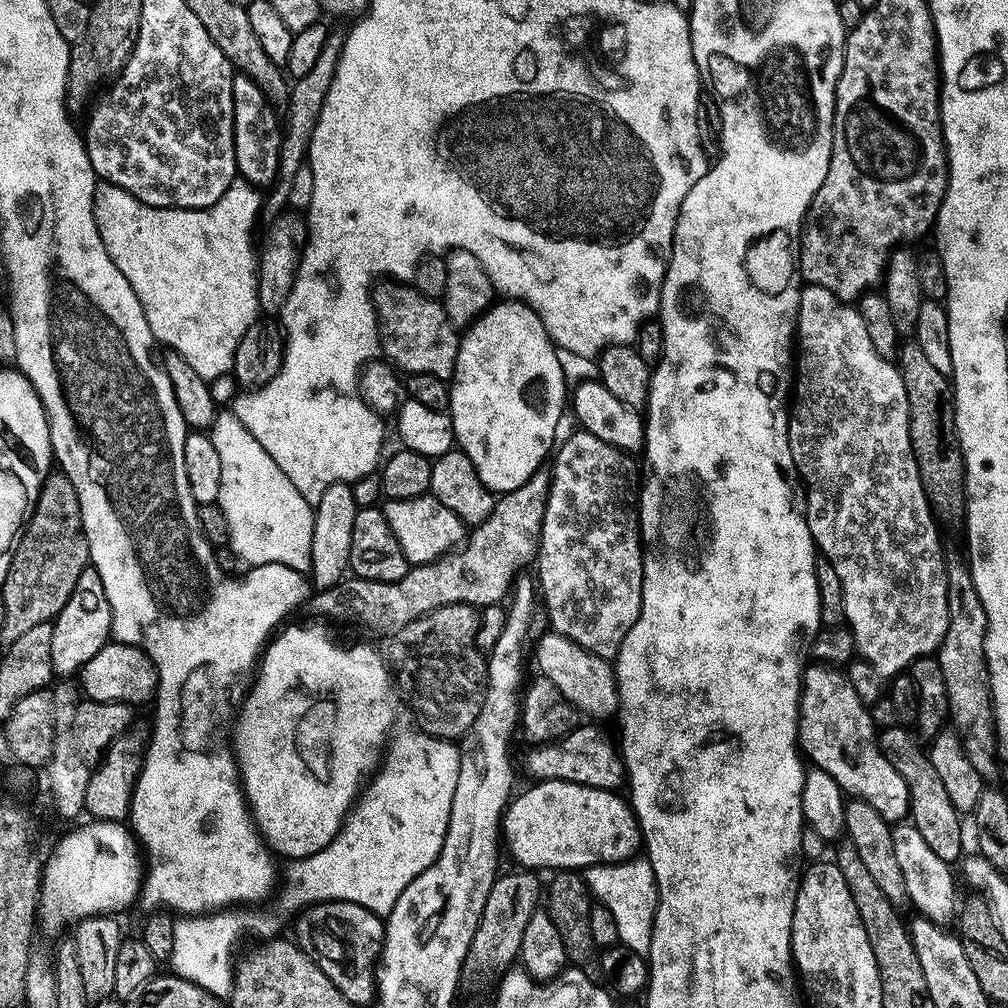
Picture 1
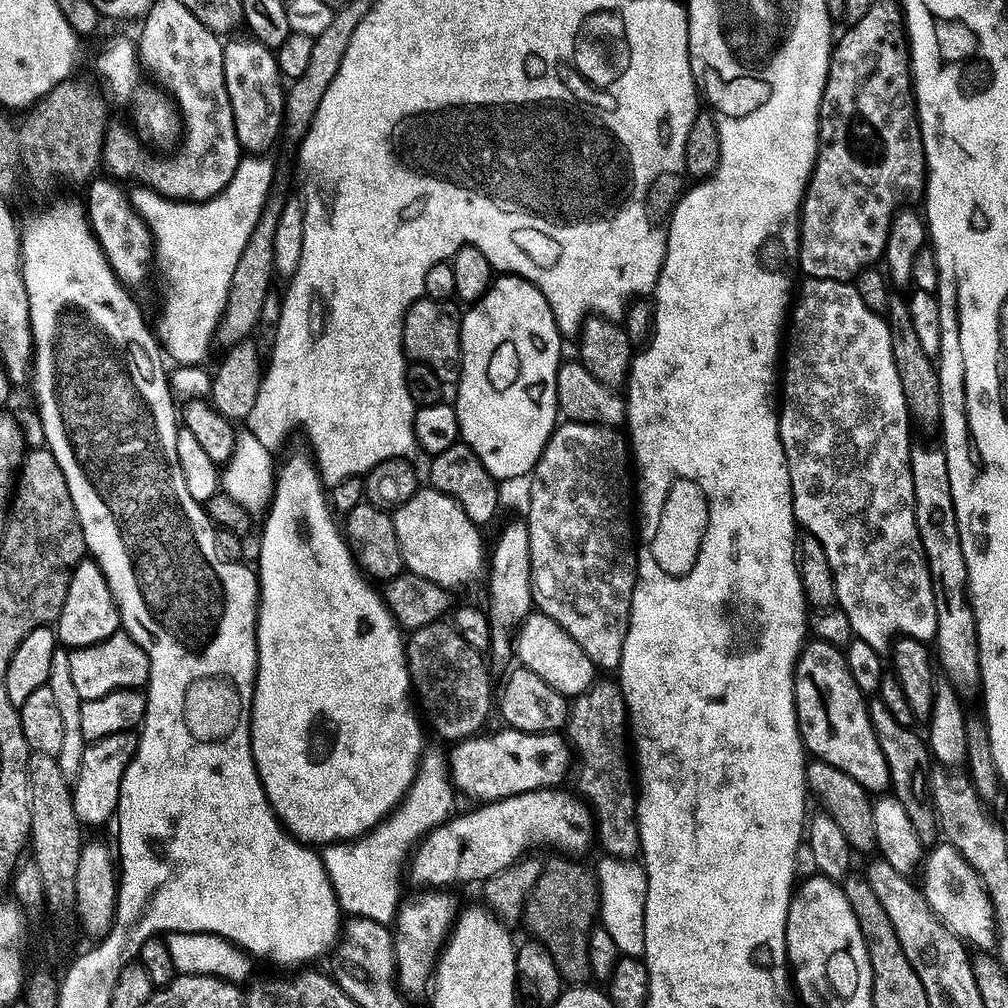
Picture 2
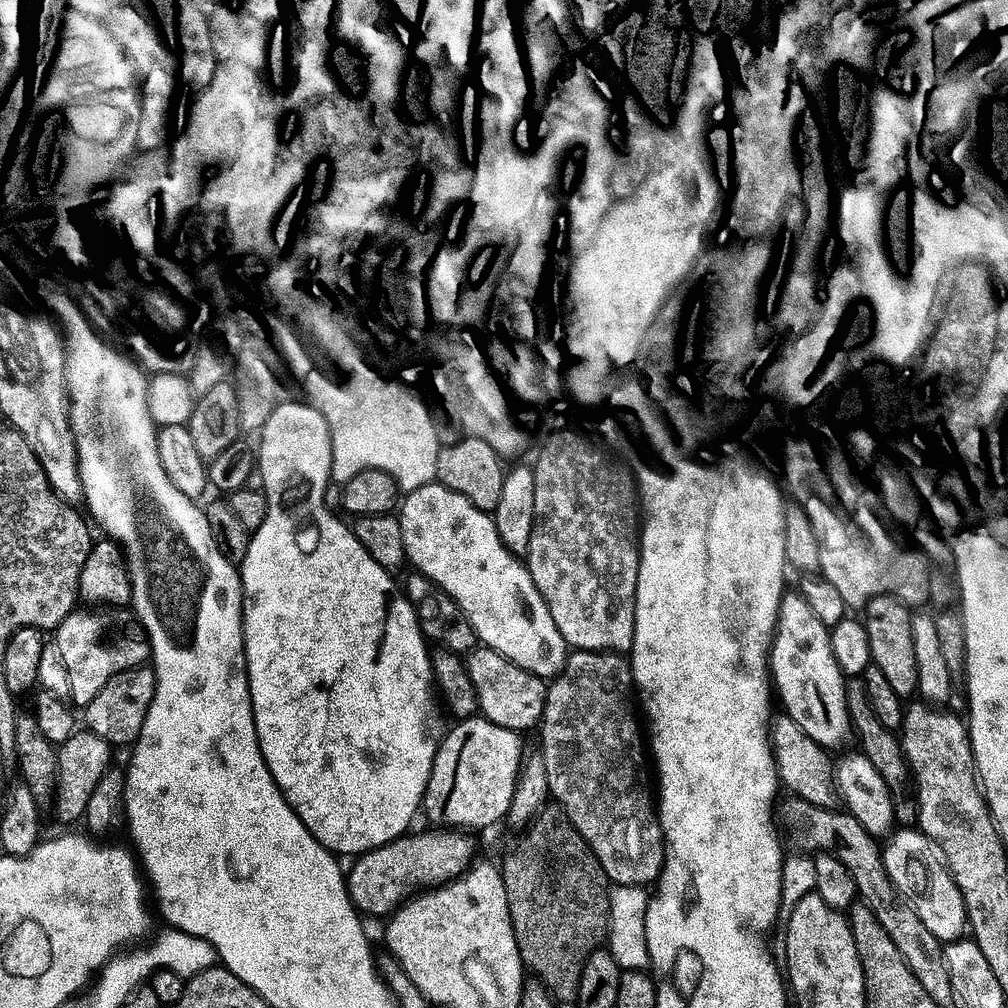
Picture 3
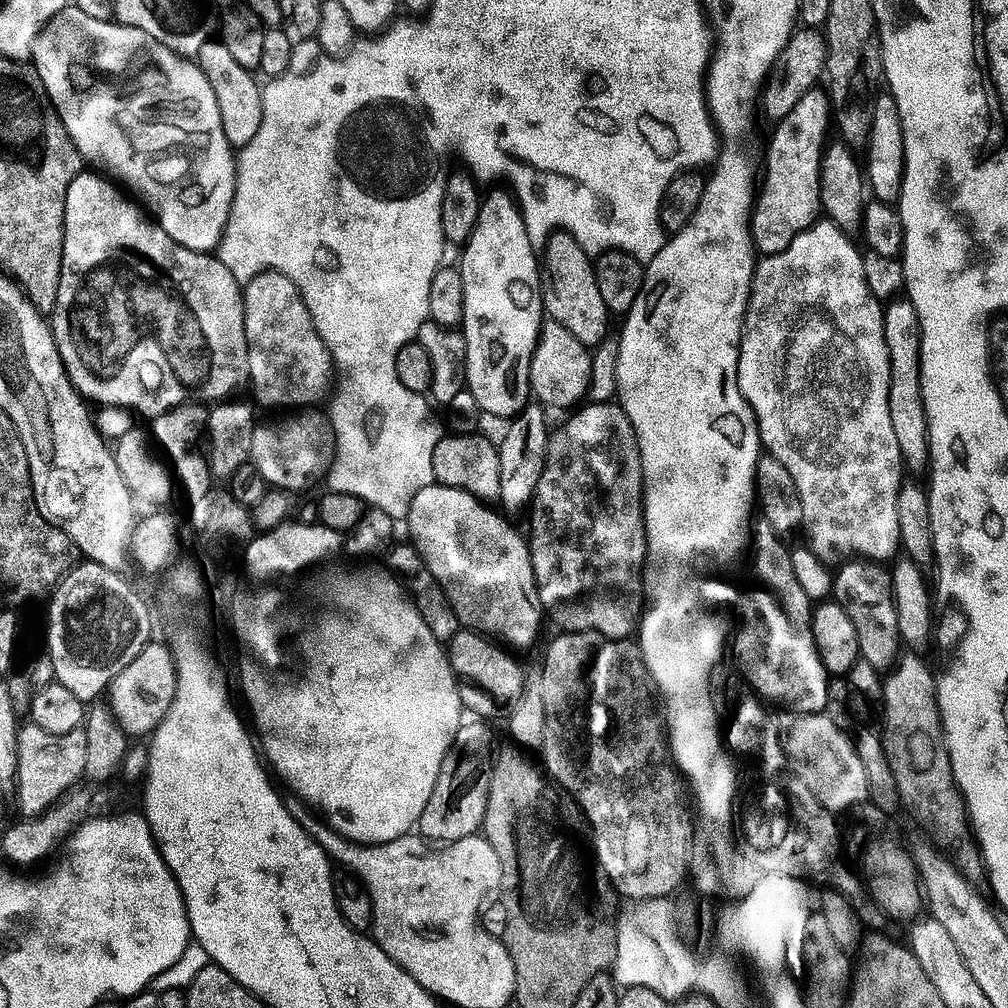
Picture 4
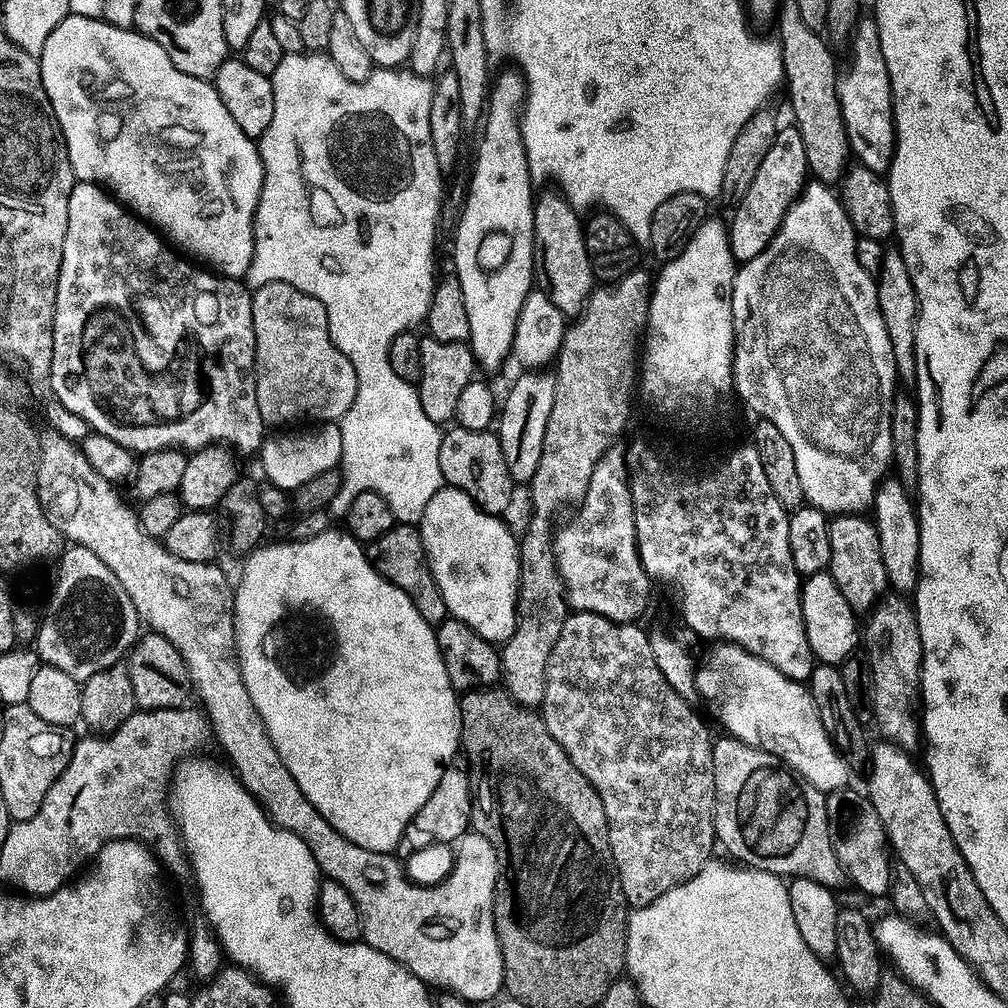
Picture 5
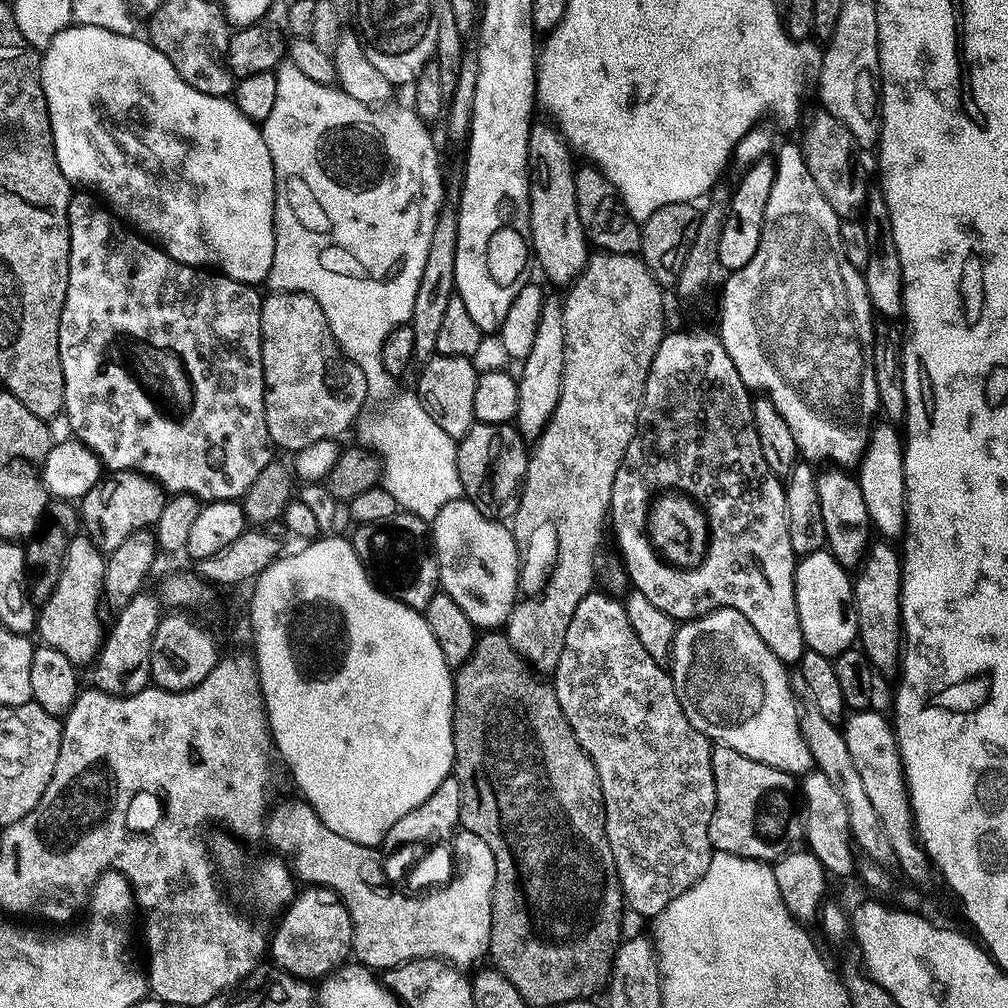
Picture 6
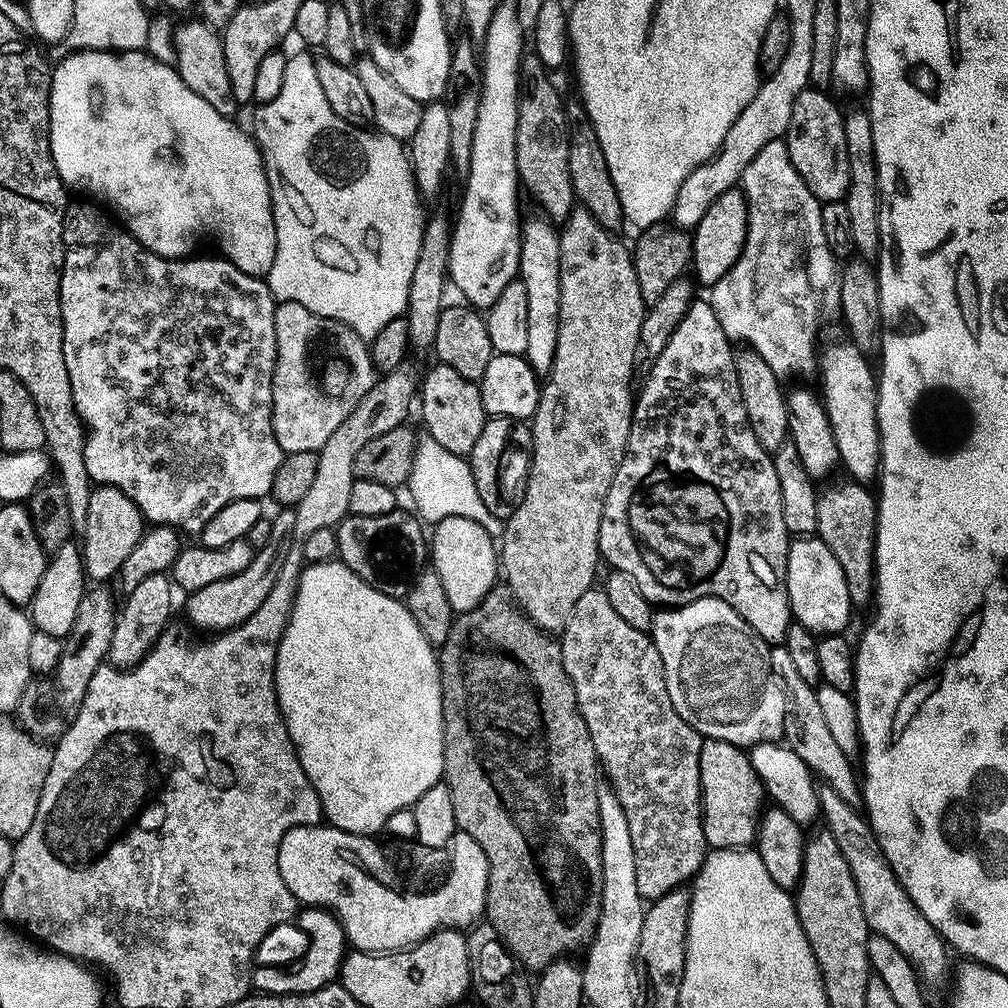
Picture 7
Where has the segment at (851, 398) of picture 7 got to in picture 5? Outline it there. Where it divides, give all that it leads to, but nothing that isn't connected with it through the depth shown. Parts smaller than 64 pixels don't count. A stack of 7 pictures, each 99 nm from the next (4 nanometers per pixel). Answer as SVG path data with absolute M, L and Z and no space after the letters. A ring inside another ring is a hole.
M885 479L876 492L872 507L872 516L879 532L882 549L882 560L887 570L887 578L891 589L897 595L910 596L915 593L920 581L921 566L921 530L919 515L909 498L911 496L899 479Z

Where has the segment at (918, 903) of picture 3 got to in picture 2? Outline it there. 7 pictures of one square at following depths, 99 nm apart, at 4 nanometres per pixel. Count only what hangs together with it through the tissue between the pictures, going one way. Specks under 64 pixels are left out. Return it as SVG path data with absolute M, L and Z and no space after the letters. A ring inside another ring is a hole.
M947 842L939 843L936 847L933 847L929 854L925 857L922 873L924 872L924 882L920 884L924 898L931 910L944 925L954 935L959 937L971 947L975 946L980 952L990 952L995 949L995 916L993 914L993 903L990 902L989 894L984 888L984 883L981 880L981 876L970 866L964 858L962 858L961 852L953 847L952 844Z

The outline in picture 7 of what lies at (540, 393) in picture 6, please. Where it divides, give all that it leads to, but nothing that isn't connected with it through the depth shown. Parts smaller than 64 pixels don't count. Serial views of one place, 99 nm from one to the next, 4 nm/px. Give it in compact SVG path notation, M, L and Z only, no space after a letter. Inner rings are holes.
M525 219L522 224L520 241L519 283L526 286L526 299L530 306L529 330L526 345L528 365L537 374L551 373L558 350L558 330L562 314L562 278L560 277L560 240L561 235L553 221Z

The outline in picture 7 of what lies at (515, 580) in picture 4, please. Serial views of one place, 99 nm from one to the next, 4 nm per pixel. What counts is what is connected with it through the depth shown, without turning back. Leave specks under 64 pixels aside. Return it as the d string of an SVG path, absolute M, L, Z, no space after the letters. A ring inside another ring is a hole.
M446 518L435 525L433 532L436 533L430 536L430 560L442 578L442 586L446 586L446 598L450 598L450 606L457 614L472 612L497 587L496 579L501 579L497 541L478 522L468 518Z

